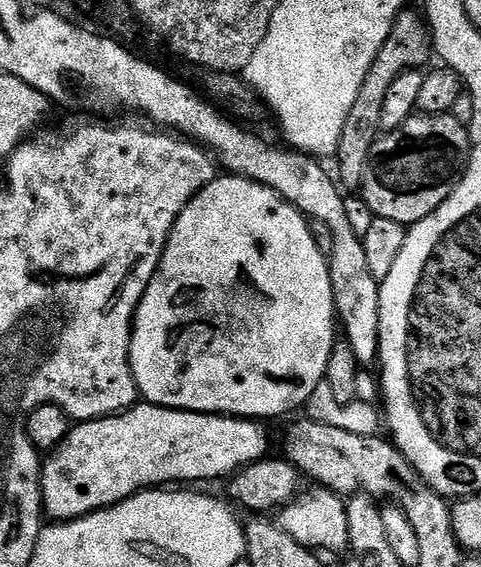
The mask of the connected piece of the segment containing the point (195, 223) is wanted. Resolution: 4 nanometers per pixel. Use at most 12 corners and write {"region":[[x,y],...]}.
{"region":[[219,175],[138,303],[149,403],[263,418],[336,347],[334,277],[275,188]]}

